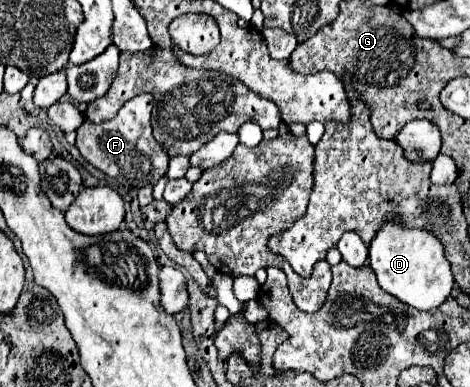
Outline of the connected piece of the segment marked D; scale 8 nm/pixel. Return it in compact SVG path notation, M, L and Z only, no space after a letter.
M396 215L374 235L370 243L370 267L374 269L378 283L386 293L420 311L430 311L442 305L454 287L454 275L444 255L444 245L434 231L400 225Z

